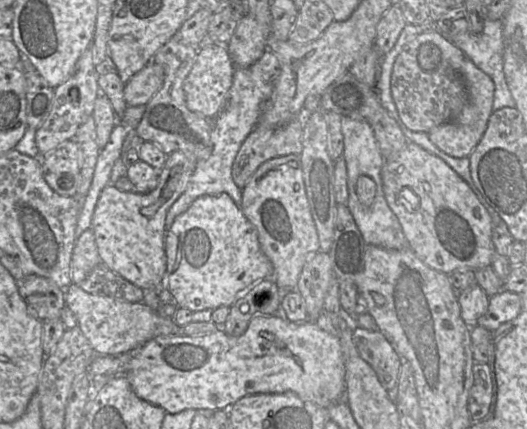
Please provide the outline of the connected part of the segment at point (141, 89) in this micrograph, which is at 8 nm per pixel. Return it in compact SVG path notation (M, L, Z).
M150 62L134 74L124 87L124 99L128 106L146 105L164 82L164 68Z

